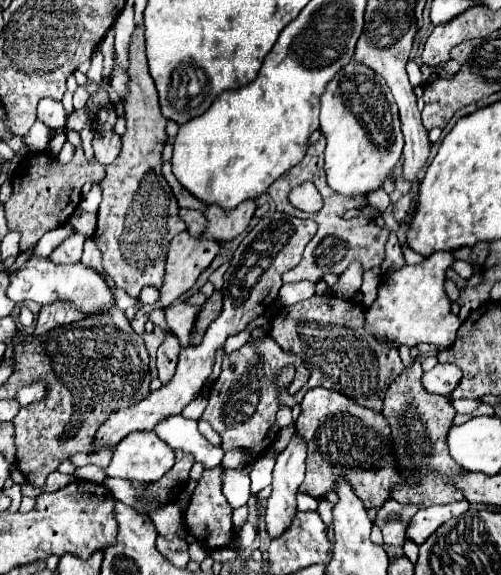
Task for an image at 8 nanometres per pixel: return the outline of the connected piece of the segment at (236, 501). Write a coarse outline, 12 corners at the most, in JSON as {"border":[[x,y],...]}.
{"border":[[225,471],[223,493],[231,507],[247,503],[249,477]]}

